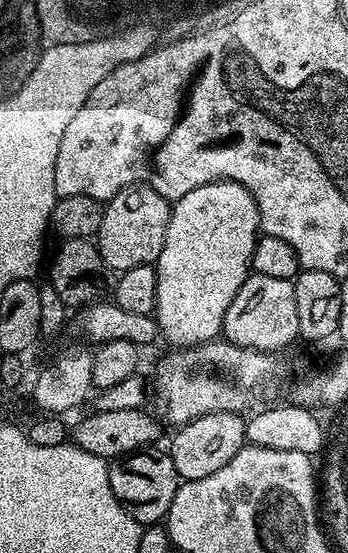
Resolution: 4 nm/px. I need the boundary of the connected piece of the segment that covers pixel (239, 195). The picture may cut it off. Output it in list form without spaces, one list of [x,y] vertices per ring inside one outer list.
[[[211,182],[175,199],[162,252],[154,264],[158,296],[156,329],[173,347],[213,341],[224,329],[226,308],[247,280],[254,244],[261,233],[254,196],[237,182]]]

